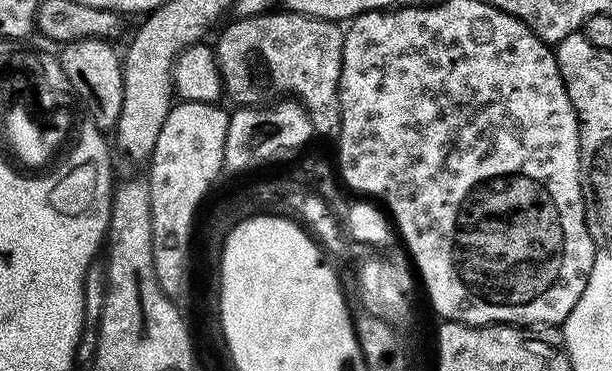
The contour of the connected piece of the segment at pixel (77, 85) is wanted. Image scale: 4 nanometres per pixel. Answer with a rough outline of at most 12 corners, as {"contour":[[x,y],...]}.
{"contour":[[108,40],[60,49],[63,74],[99,130],[123,110],[122,57]]}

